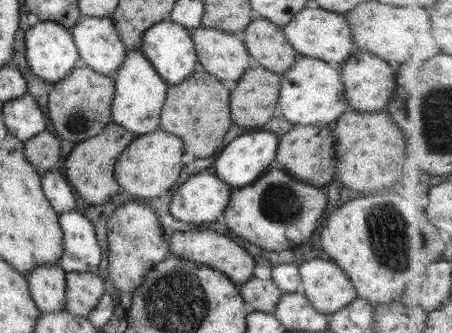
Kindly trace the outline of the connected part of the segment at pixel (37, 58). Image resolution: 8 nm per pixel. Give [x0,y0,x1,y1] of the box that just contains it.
[24,22,79,84]

